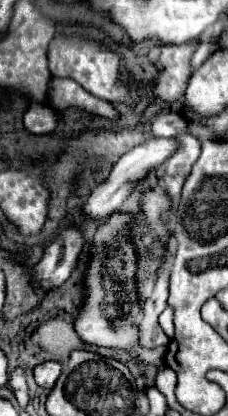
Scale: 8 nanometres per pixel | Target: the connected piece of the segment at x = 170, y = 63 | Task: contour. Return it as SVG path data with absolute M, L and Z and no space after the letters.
M196 42L182 44L182 46L166 46L160 44L162 52L162 74L156 82L154 94L162 100L182 100L184 102L184 90L190 78L190 56L196 48Z

